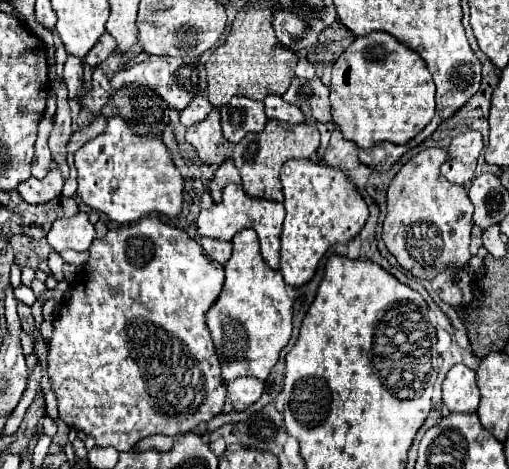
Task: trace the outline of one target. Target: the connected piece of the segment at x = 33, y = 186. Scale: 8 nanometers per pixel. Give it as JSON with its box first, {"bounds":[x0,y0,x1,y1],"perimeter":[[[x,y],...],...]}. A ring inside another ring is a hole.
{"bounds":[16,170,64,204],"perimeter":[[[50,170],[42,180],[30,176],[16,190],[28,204],[40,204],[40,202],[48,202],[60,196],[62,184],[64,184],[62,170]]]}

